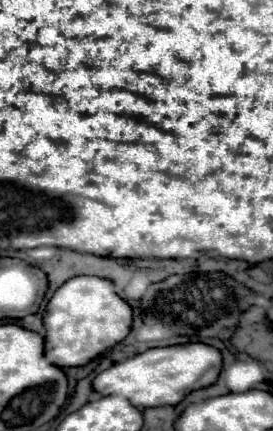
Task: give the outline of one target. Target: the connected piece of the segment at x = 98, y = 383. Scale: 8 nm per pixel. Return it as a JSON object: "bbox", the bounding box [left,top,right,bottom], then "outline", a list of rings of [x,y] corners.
{"bbox":[93,342,223,408],"outline":[[[189,342],[165,348],[151,348],[125,362],[113,364],[93,380],[93,388],[103,396],[123,396],[137,408],[175,406],[195,390],[217,382],[223,368],[223,356],[217,348],[203,342]]]}

